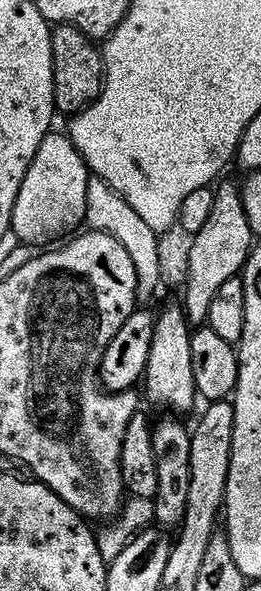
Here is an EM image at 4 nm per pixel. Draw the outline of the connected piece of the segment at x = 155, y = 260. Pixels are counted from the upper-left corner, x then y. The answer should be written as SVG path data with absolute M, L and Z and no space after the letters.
M92 177L88 181L88 193L86 194L86 214L84 223L91 231L108 233L108 237L116 237L120 245L132 257L132 265L136 269L136 300L139 304L150 305L154 299L154 290L162 279L162 255L158 252L159 232L151 229L136 209L124 201L103 179Z

